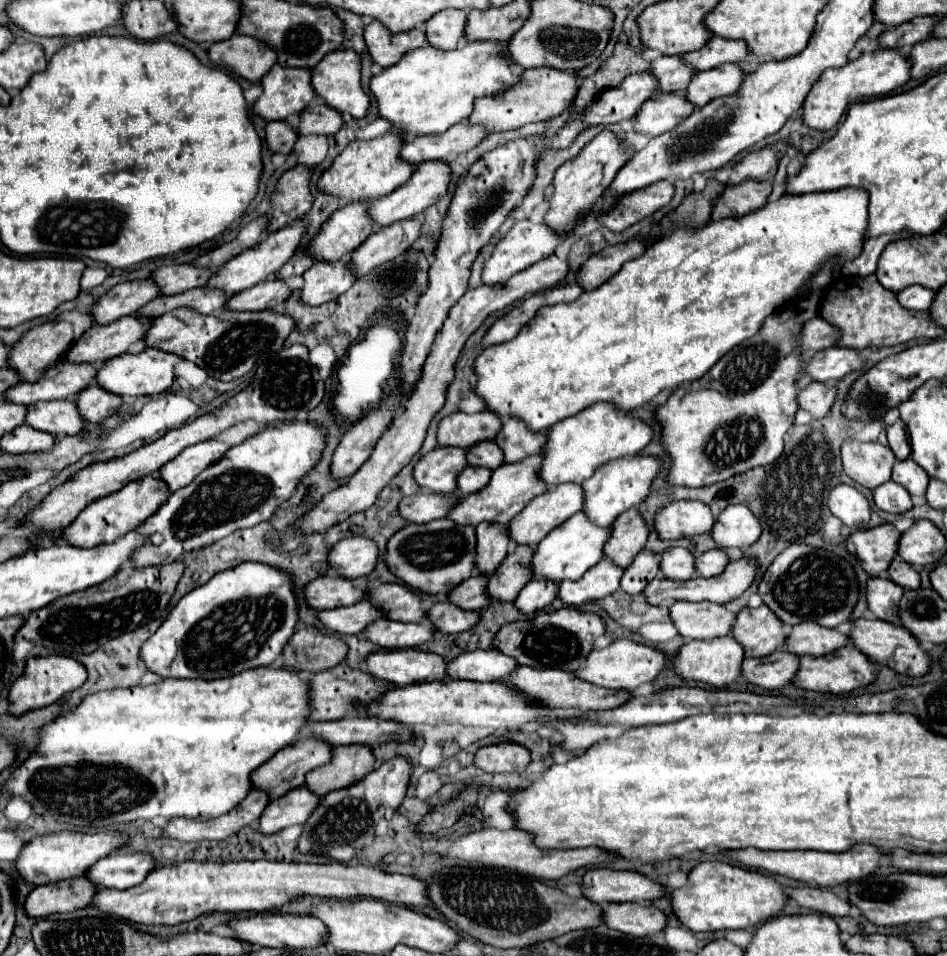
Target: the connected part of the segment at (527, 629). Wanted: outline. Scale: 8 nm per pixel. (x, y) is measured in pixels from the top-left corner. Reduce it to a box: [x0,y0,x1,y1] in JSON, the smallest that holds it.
[492,608,604,672]

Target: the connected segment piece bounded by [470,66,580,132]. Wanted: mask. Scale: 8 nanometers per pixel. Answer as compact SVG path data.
M546 66L528 68L522 72L522 80L518 86L506 92L500 92L496 96L478 98L476 108L470 116L470 122L486 124L490 132L514 130L532 122L544 122L544 120L560 116L572 104L572 98L576 98L578 90L580 90L580 78L576 72L564 72L564 70L546 68Z

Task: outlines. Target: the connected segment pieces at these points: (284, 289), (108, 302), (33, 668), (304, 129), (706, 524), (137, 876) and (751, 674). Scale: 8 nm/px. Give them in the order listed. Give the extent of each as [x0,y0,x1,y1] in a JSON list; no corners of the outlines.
[[226,278,292,312],[90,280,160,324],[8,656,86,716],[298,102,346,136],[654,500,714,540],[84,852,154,890],[742,650,798,690]]

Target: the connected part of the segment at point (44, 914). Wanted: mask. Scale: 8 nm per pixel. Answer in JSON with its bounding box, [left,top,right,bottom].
[24,878,96,918]

